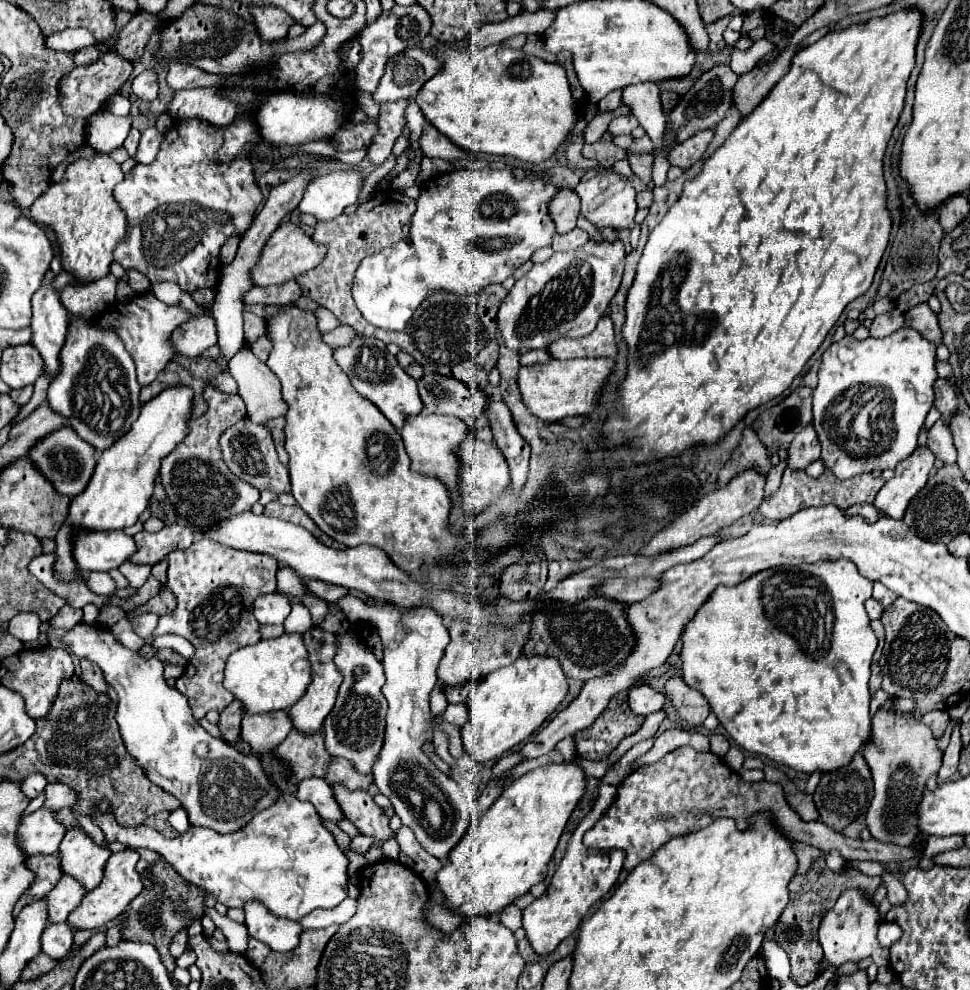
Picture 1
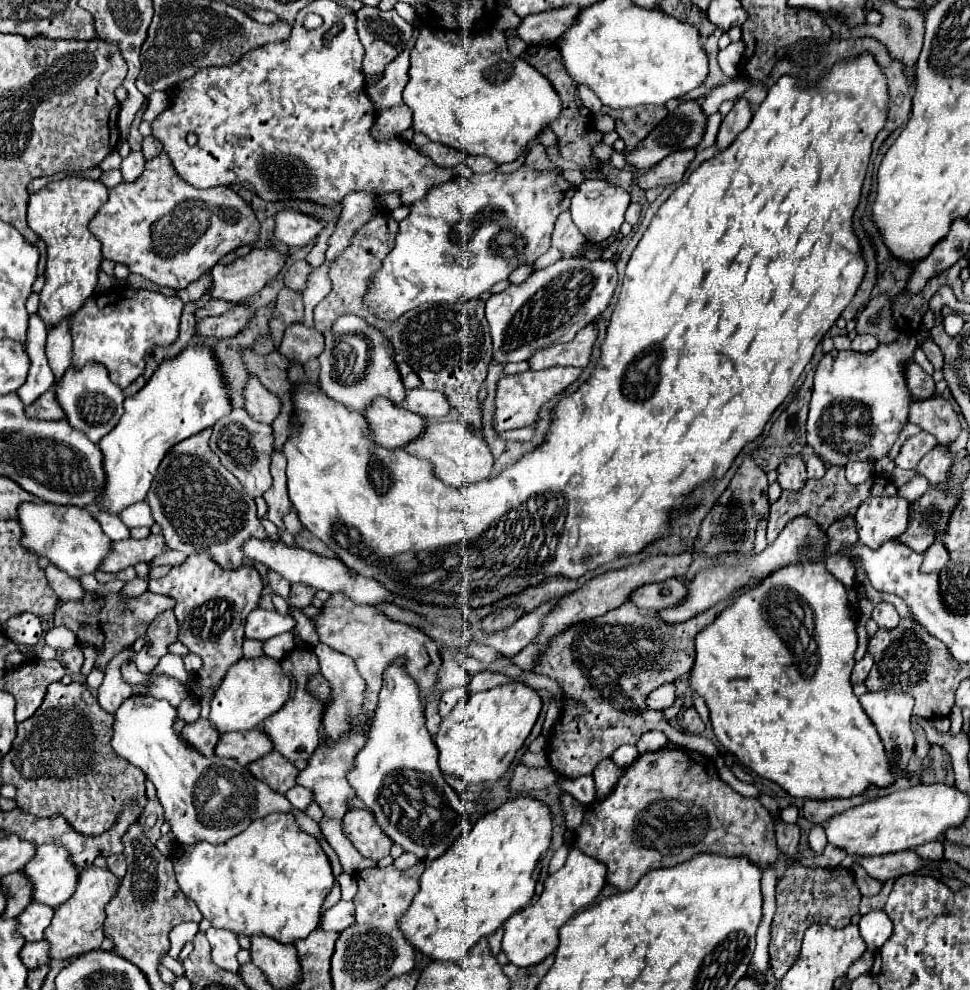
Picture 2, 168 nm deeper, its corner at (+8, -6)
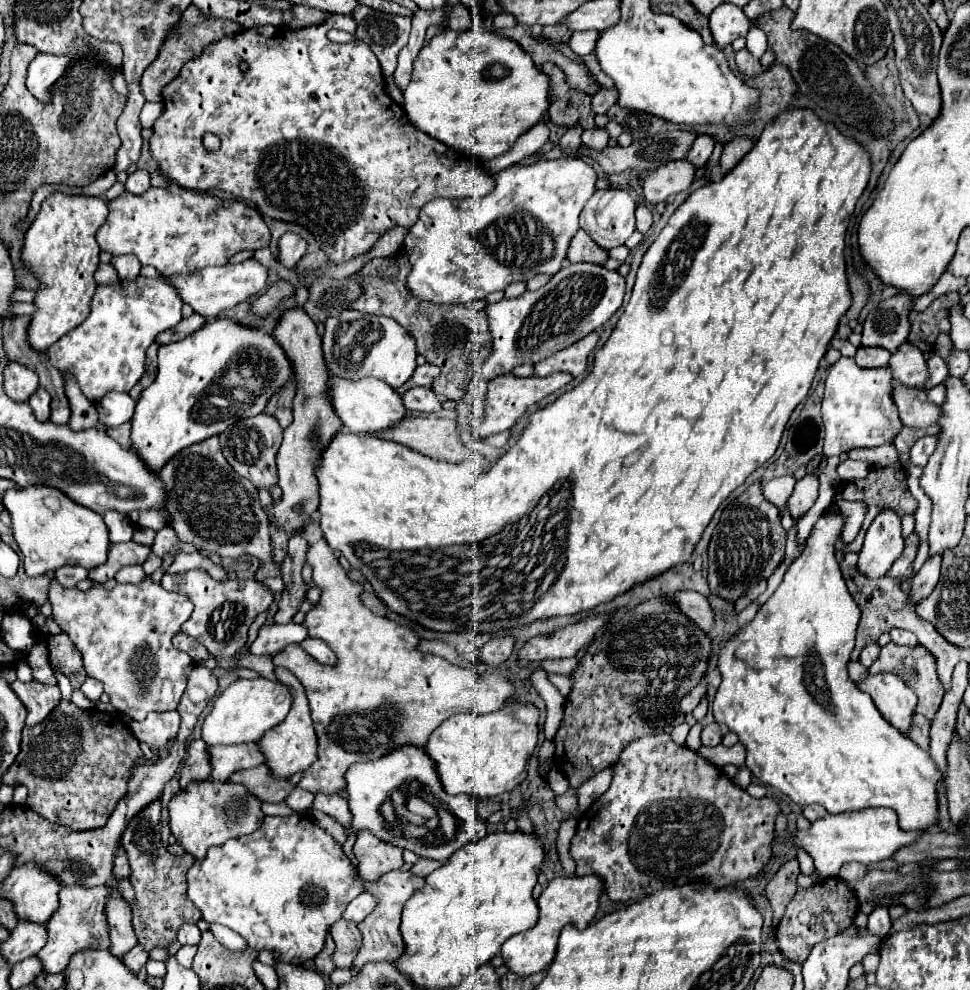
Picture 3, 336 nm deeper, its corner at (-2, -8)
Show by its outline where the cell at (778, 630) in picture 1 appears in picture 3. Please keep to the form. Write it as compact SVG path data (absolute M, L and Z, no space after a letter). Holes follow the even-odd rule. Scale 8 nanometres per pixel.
M838 505L826 507L822 517L814 523L812 533L806 541L804 551L800 553L798 559L794 559L794 563L788 567L784 581L778 585L778 589L774 591L774 595L758 609L758 615L754 617L752 623L748 623L744 629L740 629L722 649L720 659L718 659L718 669L722 673L722 683L716 691L714 703L712 703L712 711L714 711L714 721L720 725L726 725L730 731L734 731L740 737L740 743L746 745L746 767L752 771L752 775L762 783L762 785L772 785L776 789L780 789L784 795L788 795L794 803L798 805L824 805L828 813L846 813L846 811L860 811L866 807L890 807L898 813L898 821L900 821L900 829L902 831L926 831L932 825L938 825L940 817L938 817L938 783L942 781L942 773L938 769L938 765L932 761L930 753L920 749L912 739L908 739L904 733L900 733L896 727L892 727L888 721L884 721L884 717L880 715L880 711L876 709L876 705L872 703L872 699L868 697L868 693L860 691L848 677L846 665L850 661L850 653L854 647L854 637L856 637L856 627L858 627L858 619L860 619L860 609L854 603L852 595L846 589L846 583L842 579L838 561L834 557L836 553L836 541L842 535L844 529L844 517L840 513Z

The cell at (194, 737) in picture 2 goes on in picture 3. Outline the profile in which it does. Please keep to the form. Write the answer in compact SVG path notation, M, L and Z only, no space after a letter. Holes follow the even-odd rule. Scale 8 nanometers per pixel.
M196 739L190 743L188 757L180 771L180 789L186 789L194 781L206 781L206 779L208 779L208 751L204 741Z

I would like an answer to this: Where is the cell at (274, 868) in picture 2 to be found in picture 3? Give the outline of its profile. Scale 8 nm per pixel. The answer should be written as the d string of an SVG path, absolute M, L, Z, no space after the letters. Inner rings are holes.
M296 813L290 817L264 817L258 831L210 849L208 857L196 861L188 871L188 897L200 909L202 919L234 929L246 939L248 947L268 949L278 961L292 965L304 965L324 949L330 927L342 919L346 905L360 891L364 891L364 885L342 845L312 819Z

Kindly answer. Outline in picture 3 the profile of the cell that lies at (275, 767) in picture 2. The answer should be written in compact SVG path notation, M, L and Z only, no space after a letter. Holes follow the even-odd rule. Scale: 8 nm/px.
M266 765L246 769L240 773L232 773L232 777L228 777L228 781L244 785L248 789L248 793L252 793L262 803L280 803L294 789L290 785L290 781L272 781L272 777L268 777Z

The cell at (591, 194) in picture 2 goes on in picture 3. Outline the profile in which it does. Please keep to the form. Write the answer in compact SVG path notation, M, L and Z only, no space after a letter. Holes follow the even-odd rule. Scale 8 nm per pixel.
M612 187L596 191L580 213L580 227L596 245L610 251L634 233L636 203L628 191Z

